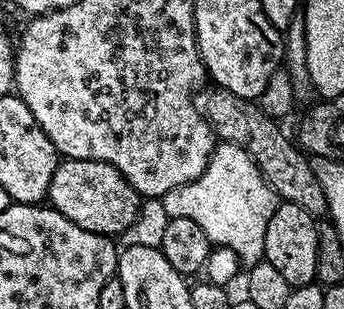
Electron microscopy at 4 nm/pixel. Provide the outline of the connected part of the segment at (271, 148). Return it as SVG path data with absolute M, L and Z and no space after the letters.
M214 87L213 93L203 100L203 115L209 121L218 141L237 144L259 166L265 181L286 204L303 206L315 218L326 215L325 191L319 182L310 157L292 139L281 133L282 126L276 119L269 117L261 109L260 103L244 100L231 94L226 88Z

